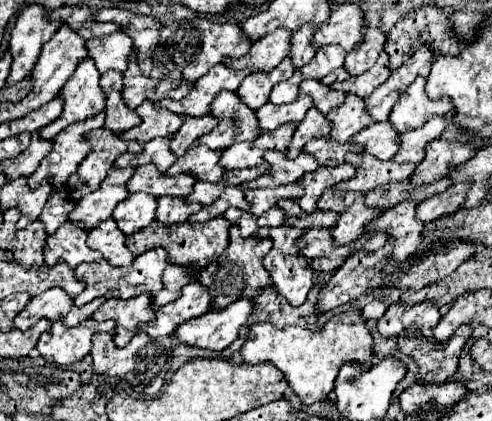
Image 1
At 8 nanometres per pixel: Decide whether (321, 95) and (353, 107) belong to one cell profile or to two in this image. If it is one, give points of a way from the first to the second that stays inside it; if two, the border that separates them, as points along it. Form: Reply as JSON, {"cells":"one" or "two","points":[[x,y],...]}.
{"cells":"two","points":[[327,116],[328,113],[331,113],[334,109],[337,109],[338,107],[340,107],[340,105],[342,105],[342,103],[344,103],[346,94]]}

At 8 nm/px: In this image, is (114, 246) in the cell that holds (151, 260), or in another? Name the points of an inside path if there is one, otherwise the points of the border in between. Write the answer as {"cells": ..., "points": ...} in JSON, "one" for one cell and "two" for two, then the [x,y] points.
{"cells":"two","points":[[103,260],[108,261],[108,263],[112,265],[112,267],[129,267],[130,265],[132,265],[134,259],[137,256]]}

